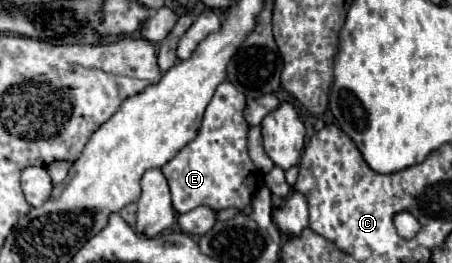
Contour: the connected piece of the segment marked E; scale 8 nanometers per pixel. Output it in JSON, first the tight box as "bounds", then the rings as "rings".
{"bounds":[160,80,262,214],"rings":[[[224,80],[206,106],[196,138],[160,168],[170,184],[172,206],[178,214],[190,212],[200,204],[216,210],[234,206],[240,212],[250,212],[250,200],[258,190],[262,172],[252,164],[246,152],[248,124],[242,116],[244,100],[244,94],[238,92],[232,82]]]}

